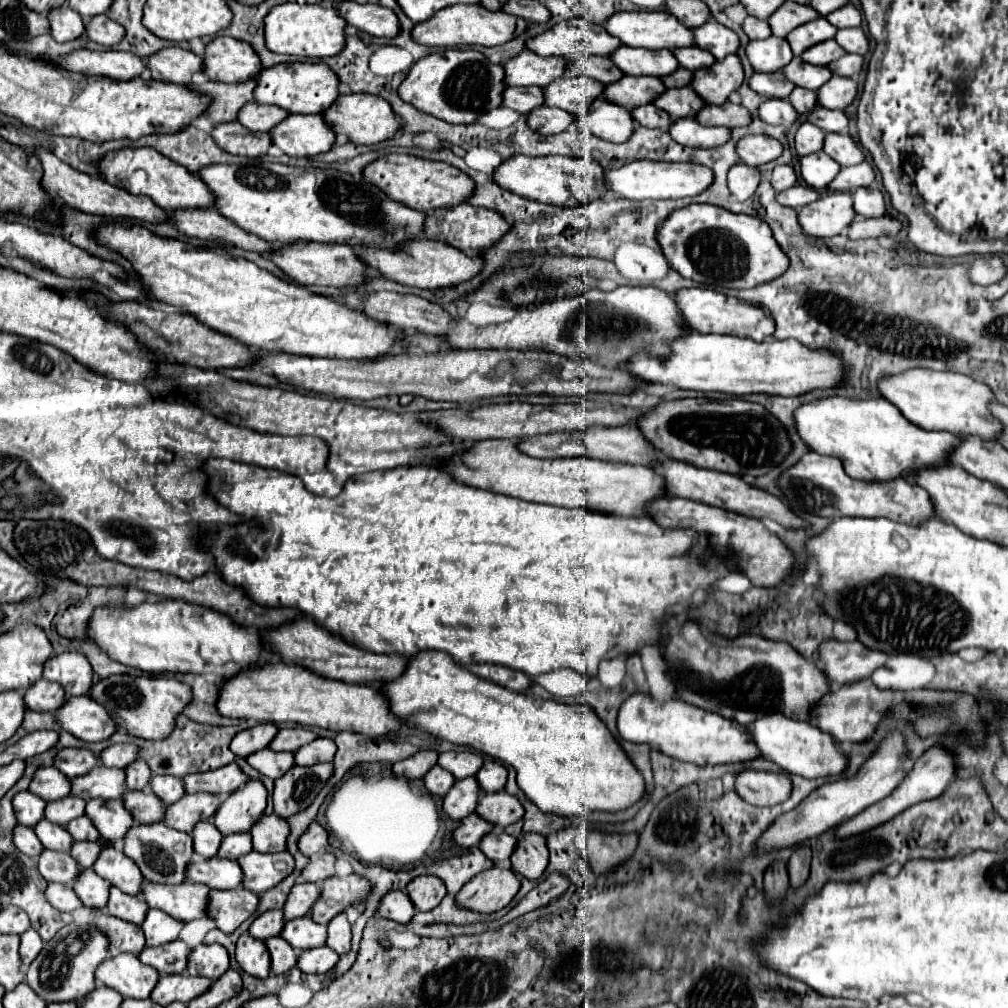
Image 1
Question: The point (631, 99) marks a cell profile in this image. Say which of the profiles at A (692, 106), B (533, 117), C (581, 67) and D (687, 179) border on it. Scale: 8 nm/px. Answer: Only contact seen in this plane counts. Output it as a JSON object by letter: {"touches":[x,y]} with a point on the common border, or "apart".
{"A":{"touches":[658,94]},"B":"apart","C":{"touches":[615,81]},"D":"apart"}

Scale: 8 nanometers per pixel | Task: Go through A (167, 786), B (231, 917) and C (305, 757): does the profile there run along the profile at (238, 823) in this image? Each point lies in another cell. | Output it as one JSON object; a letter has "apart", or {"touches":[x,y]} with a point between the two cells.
{"A":"apart","B":"apart","C":"apart"}

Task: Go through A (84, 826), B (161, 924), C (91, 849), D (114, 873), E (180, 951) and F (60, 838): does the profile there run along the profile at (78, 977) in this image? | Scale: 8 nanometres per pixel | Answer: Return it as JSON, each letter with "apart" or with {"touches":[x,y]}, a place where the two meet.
{"A":"apart","B":"apart","C":"apart","D":"apart","E":"apart","F":"apart"}

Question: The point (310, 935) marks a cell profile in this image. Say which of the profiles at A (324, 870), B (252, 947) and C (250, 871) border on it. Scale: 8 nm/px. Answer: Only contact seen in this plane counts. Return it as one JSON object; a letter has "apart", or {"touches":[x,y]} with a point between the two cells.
{"A":"apart","B":"apart","C":"apart"}

